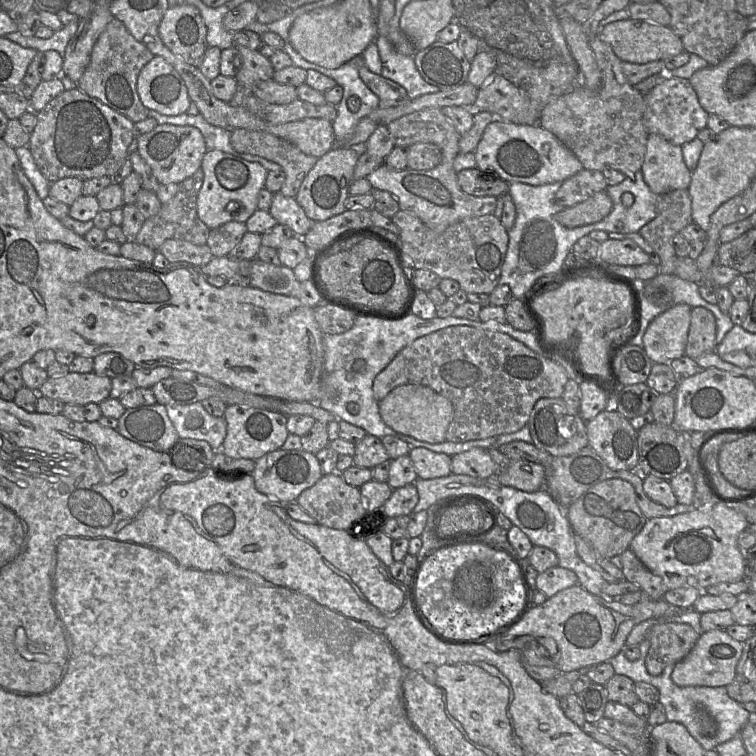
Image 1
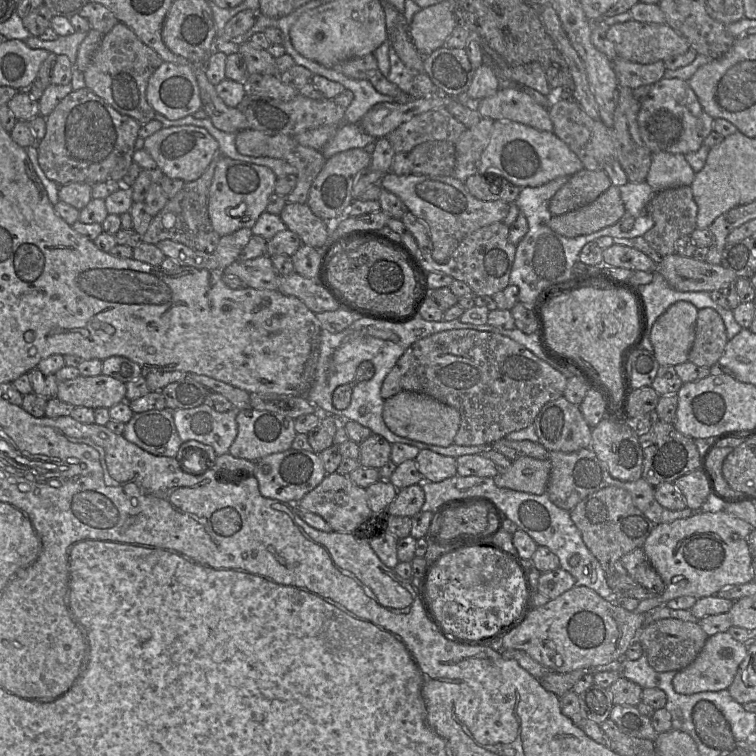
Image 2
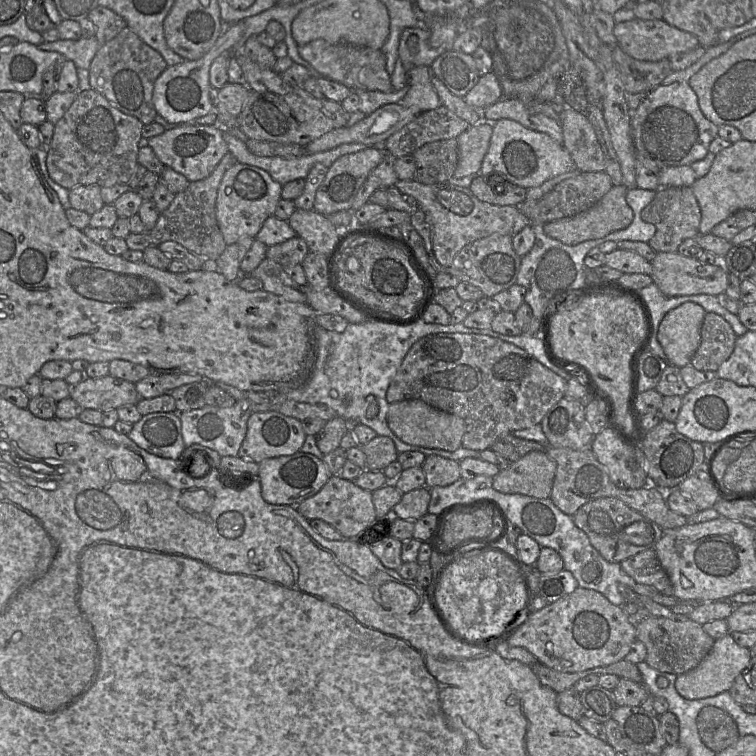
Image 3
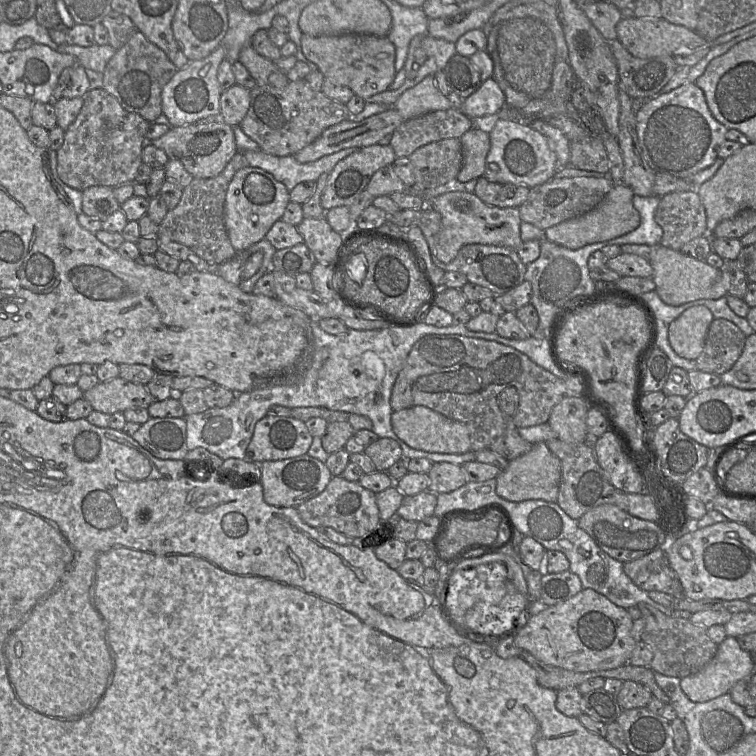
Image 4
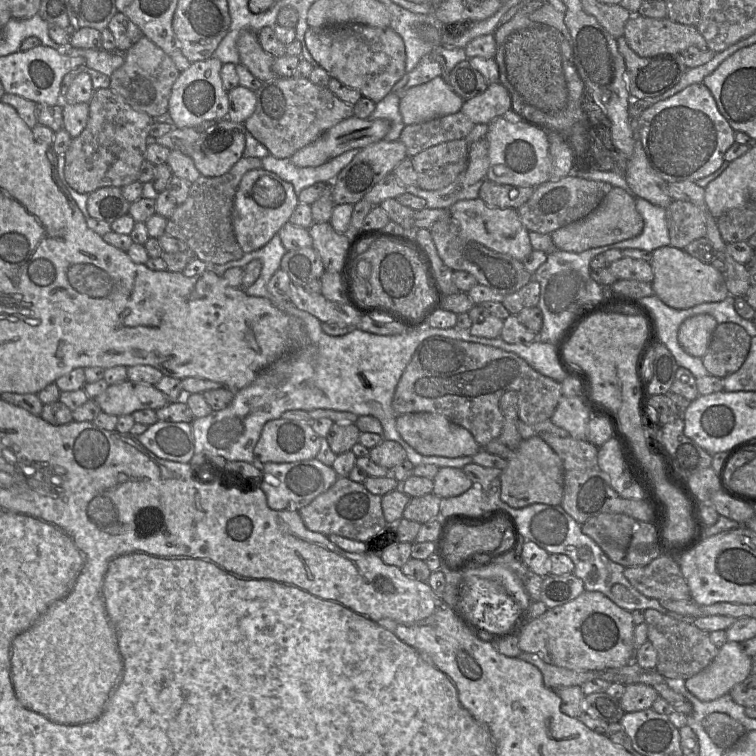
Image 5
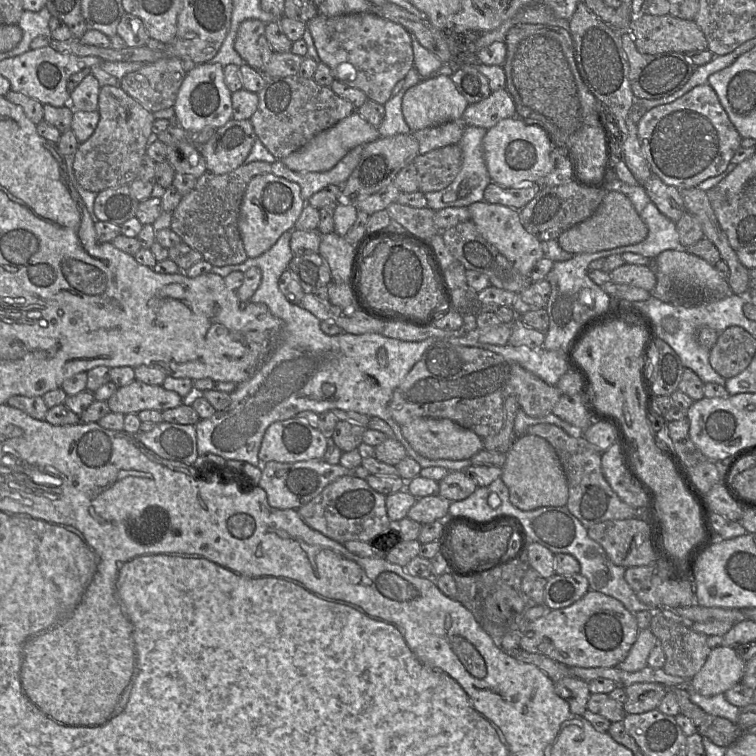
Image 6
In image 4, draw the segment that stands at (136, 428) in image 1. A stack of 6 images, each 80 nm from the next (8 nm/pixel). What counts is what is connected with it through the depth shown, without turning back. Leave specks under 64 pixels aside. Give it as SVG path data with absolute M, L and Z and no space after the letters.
M150 417L131 437L160 459L185 460L189 451L185 418Z

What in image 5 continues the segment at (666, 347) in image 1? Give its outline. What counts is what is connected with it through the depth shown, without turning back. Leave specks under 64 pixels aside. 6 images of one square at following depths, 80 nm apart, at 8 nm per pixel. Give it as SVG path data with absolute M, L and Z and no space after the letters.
M708 314L689 317L678 329L678 342L687 354L702 358L707 352L717 325L714 317Z

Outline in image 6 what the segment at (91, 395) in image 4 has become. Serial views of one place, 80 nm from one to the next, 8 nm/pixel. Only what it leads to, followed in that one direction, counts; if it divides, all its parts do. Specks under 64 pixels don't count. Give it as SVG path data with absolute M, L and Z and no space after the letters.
M136 379L120 387L106 401L110 411L123 415L137 414L142 410L165 410L175 408L185 401L179 394L167 390L162 385L149 385Z

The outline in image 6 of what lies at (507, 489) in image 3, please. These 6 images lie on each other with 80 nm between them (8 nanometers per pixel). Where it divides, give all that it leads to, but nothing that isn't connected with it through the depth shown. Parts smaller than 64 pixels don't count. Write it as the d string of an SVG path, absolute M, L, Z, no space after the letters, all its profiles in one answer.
M525 434L517 437L502 467L500 477L508 488L510 502L522 511L563 507L568 501L568 484L554 448L543 438Z

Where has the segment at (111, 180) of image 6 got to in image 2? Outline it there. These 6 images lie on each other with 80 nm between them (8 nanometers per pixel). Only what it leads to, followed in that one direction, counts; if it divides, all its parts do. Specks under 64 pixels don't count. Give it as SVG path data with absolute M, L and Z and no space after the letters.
M88 88L72 91L45 118L45 136L37 142L38 162L47 178L63 186L70 183L120 182L133 163L141 127Z

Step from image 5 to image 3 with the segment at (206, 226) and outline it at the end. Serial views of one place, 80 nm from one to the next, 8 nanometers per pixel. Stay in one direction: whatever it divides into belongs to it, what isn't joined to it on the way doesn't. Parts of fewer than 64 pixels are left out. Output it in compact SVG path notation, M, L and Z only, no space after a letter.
M228 152L208 177L190 182L184 190L177 193L168 208L160 213L153 229L147 232L150 246L157 247L164 241L174 241L195 254L216 260L227 247L216 218L218 188L225 172L237 162Z

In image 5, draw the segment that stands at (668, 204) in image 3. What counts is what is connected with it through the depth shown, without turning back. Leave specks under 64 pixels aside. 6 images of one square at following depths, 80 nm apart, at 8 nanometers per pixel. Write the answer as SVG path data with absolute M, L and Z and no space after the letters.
M674 200L665 210L670 246L684 250L694 240L706 237L704 214L692 203Z

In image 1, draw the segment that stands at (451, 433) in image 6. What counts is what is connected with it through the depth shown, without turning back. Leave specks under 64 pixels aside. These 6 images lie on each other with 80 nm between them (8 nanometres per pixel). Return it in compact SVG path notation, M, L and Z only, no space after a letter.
M406 384L394 388L379 401L379 413L384 423L401 434L418 441L441 443L446 441L448 427L453 420L452 403L427 386Z

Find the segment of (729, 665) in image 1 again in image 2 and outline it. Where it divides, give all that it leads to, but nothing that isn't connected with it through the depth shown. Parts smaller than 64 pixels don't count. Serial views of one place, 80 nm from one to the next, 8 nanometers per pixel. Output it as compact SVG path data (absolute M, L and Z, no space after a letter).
M728 632L709 636L696 659L675 674L673 688L677 693L684 695L728 689L746 655L746 645L733 639Z

